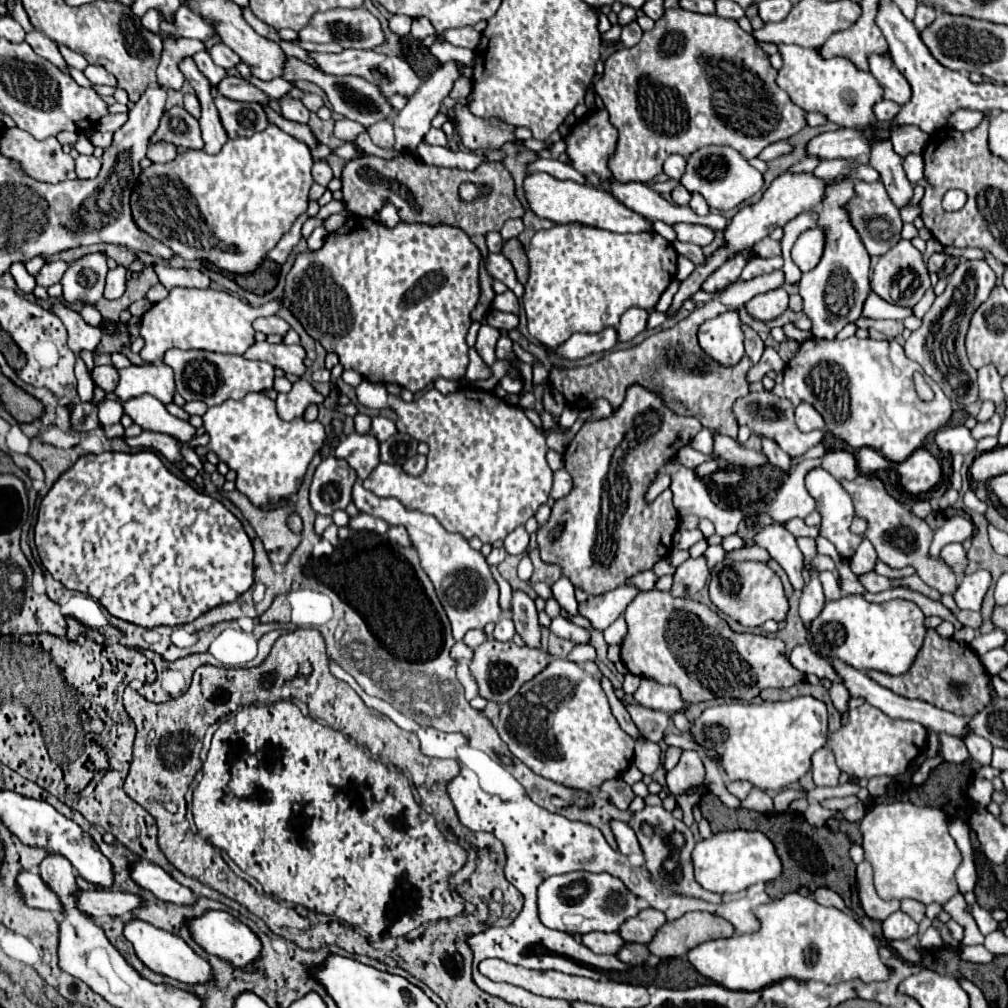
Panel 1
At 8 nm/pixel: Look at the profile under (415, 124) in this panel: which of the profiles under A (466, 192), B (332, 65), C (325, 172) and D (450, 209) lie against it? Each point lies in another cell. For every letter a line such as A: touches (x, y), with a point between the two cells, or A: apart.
A: apart
B: touches (416, 90)
C: apart
D: touches (407, 152)

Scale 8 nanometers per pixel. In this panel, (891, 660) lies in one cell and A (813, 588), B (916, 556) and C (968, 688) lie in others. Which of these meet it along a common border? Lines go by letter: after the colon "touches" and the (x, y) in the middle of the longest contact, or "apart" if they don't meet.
A: touches (818, 614)
B: apart
C: touches (911, 663)

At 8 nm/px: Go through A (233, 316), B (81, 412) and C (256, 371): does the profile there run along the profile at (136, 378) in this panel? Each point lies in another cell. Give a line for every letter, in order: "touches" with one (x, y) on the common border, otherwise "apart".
A: touches (153, 362)
B: apart
C: touches (172, 371)

